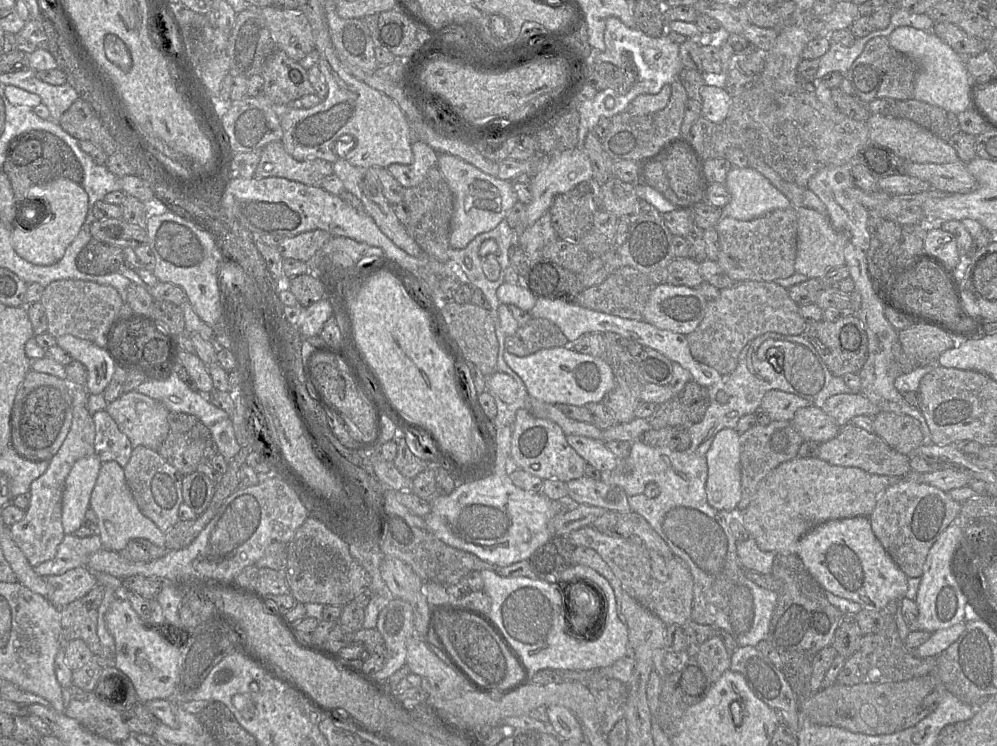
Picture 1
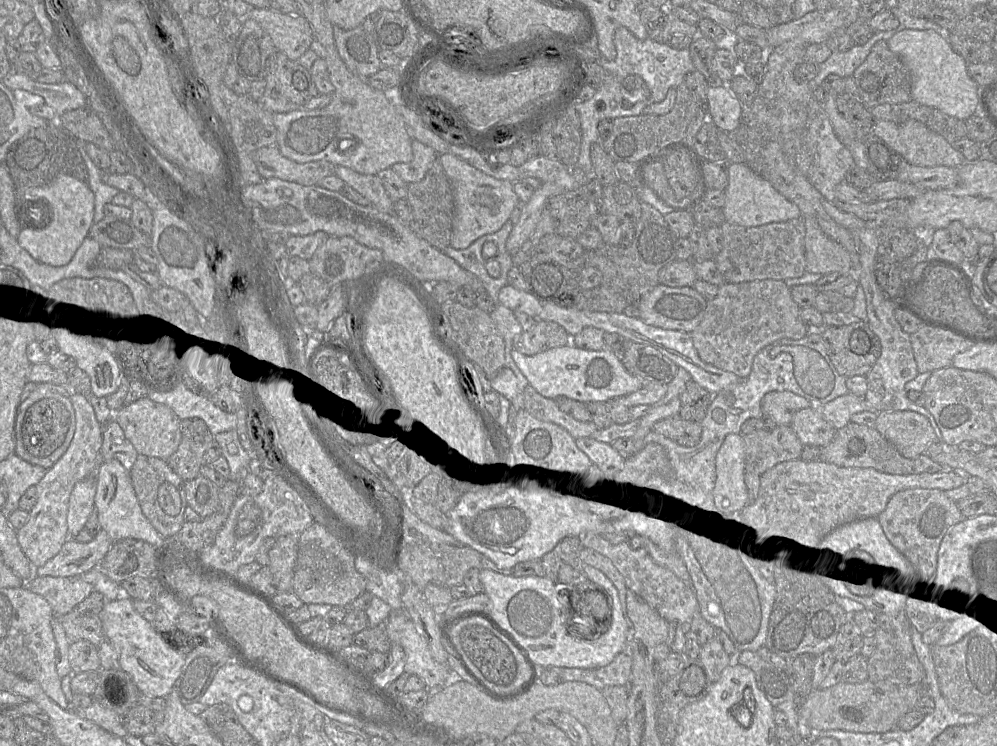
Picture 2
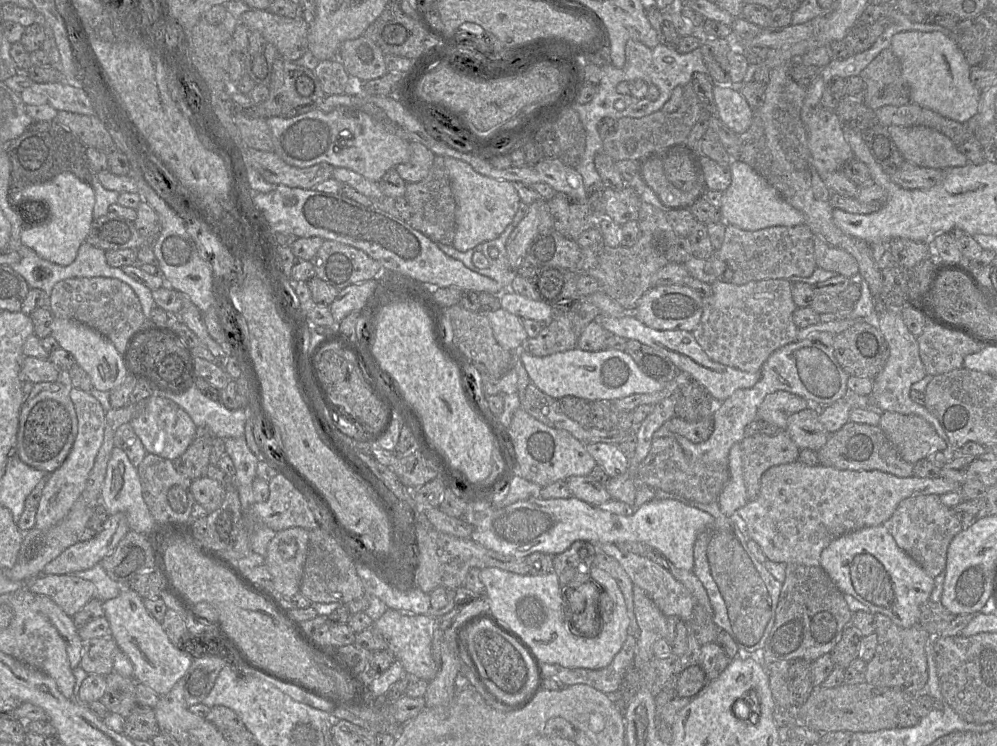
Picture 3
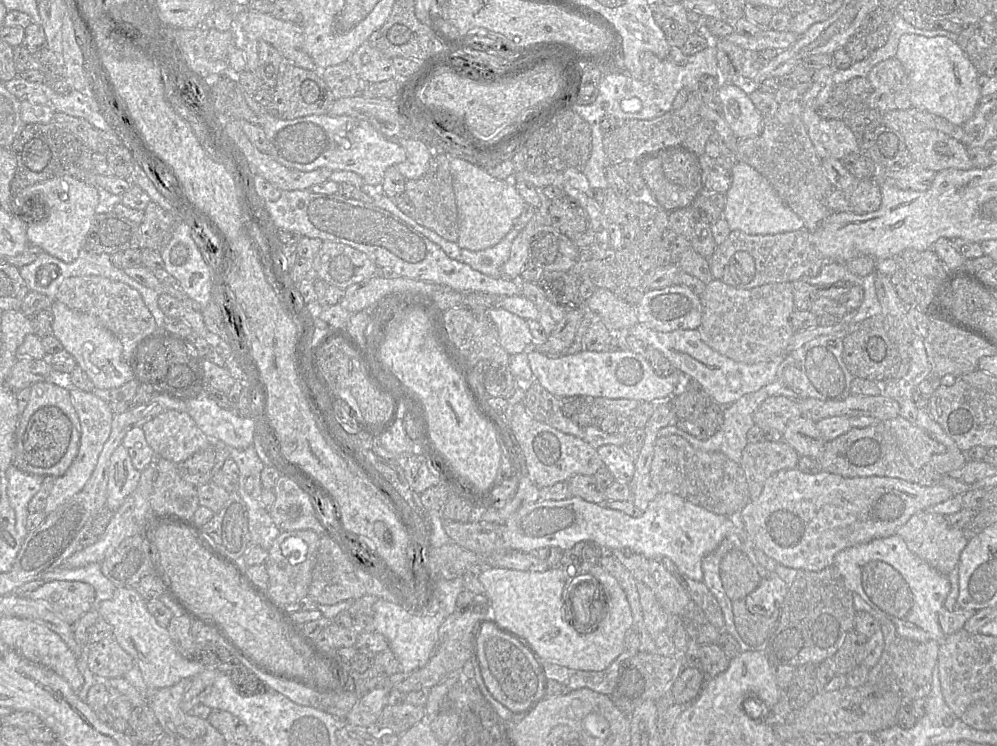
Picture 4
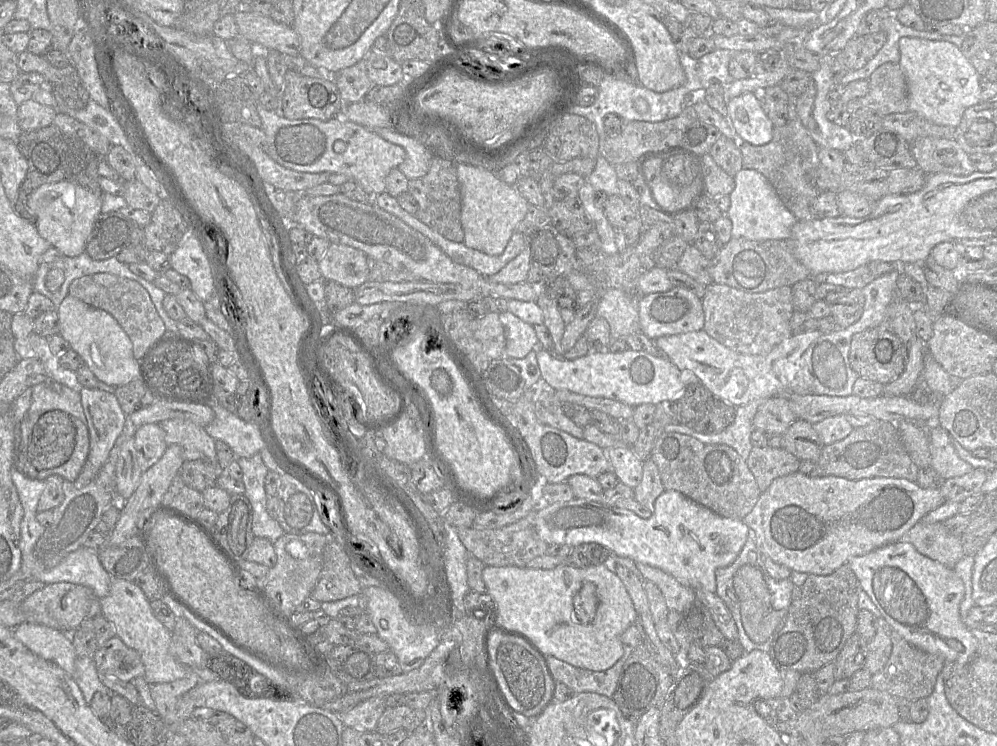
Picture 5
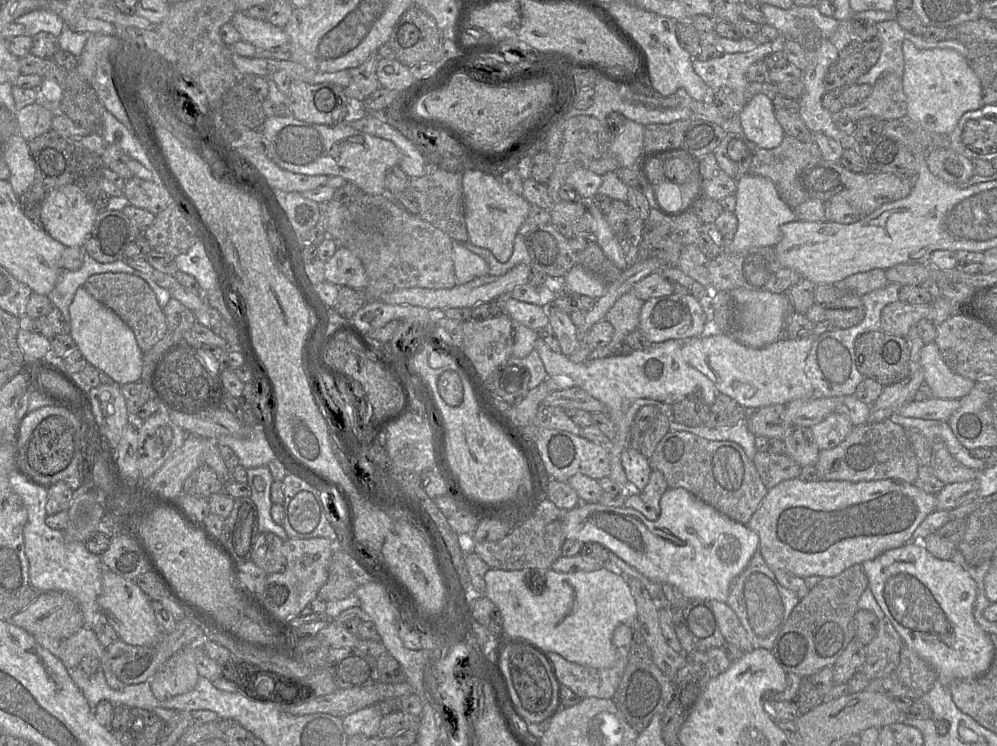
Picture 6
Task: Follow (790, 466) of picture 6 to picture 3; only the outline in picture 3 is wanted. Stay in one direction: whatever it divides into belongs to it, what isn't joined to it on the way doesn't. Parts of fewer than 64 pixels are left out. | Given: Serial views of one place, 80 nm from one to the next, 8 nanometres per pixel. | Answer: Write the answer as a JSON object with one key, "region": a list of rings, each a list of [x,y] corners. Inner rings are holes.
{"region":[[[786,430],[774,436],[763,433],[744,437],[742,449],[743,478],[749,501],[756,499],[760,491],[761,477],[766,470],[780,464],[798,460],[800,448]]]}

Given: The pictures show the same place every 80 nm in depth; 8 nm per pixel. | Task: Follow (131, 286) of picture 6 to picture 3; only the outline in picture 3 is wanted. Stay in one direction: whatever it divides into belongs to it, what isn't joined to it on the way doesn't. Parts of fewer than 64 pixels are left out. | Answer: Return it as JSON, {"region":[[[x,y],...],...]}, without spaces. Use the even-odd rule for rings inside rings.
{"region":[[[68,278],[59,281],[49,296],[49,309],[55,318],[76,320],[97,330],[108,338],[123,356],[130,341],[155,327],[147,320],[134,290],[115,278]]]}

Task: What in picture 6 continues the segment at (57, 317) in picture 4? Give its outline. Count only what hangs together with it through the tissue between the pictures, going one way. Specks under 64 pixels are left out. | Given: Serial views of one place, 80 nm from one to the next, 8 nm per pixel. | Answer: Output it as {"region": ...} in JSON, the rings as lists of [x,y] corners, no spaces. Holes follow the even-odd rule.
{"region":[[[80,287],[69,307],[69,316],[69,334],[88,364],[107,374],[119,385],[141,379],[143,352],[133,330],[118,314],[95,299],[84,287]]]}

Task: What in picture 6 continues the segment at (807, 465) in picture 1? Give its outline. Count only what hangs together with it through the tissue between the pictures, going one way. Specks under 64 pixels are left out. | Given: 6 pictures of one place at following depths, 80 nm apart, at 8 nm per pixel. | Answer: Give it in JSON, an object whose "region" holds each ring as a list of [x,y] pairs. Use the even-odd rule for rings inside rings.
{"region":[[[794,478],[784,480],[768,490],[758,509],[747,523],[747,526],[758,534],[760,540],[759,551],[770,569],[779,569],[800,578],[810,576],[834,577],[855,564],[862,564],[865,561],[873,560],[890,549],[898,548],[911,542],[917,527],[935,510],[936,495],[927,493],[916,487],[913,483],[908,483],[900,479],[888,478],[860,482],[819,479],[817,481],[807,482],[799,478]]]}

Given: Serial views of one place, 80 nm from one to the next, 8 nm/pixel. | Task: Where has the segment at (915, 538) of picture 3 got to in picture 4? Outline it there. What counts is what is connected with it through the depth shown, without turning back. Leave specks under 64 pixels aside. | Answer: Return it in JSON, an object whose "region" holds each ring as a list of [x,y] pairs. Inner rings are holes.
{"region":[[[931,509],[919,511],[901,526],[896,534],[902,537],[911,552],[925,560],[943,575],[948,575],[958,567],[960,555],[966,547],[969,535],[965,530],[951,527],[946,516],[932,512]]]}

